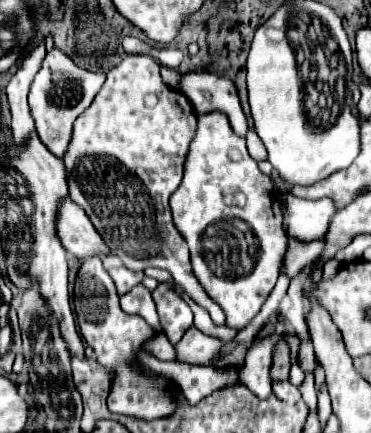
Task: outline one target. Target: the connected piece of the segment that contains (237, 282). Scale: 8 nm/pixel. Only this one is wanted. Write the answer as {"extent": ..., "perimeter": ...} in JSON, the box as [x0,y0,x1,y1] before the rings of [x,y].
{"extent":[170,112,288,328],"perimeter":[[[222,112],[198,114],[198,130],[190,142],[190,150],[184,162],[184,178],[178,190],[170,198],[174,226],[188,242],[194,276],[204,286],[208,296],[216,300],[226,312],[226,324],[232,328],[246,328],[248,322],[260,312],[264,300],[272,292],[282,260],[274,260],[274,254],[282,254],[288,244],[288,236],[282,224],[280,200],[274,198],[276,188],[270,176],[264,176],[246,150],[246,140],[238,138],[230,130],[228,118]]]}

